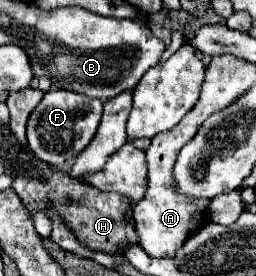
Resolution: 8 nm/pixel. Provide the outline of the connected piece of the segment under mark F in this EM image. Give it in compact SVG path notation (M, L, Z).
M52 89L44 95L38 107L28 119L28 149L44 163L52 167L64 165L68 159L78 157L78 153L92 141L102 119L102 101L74 91Z

